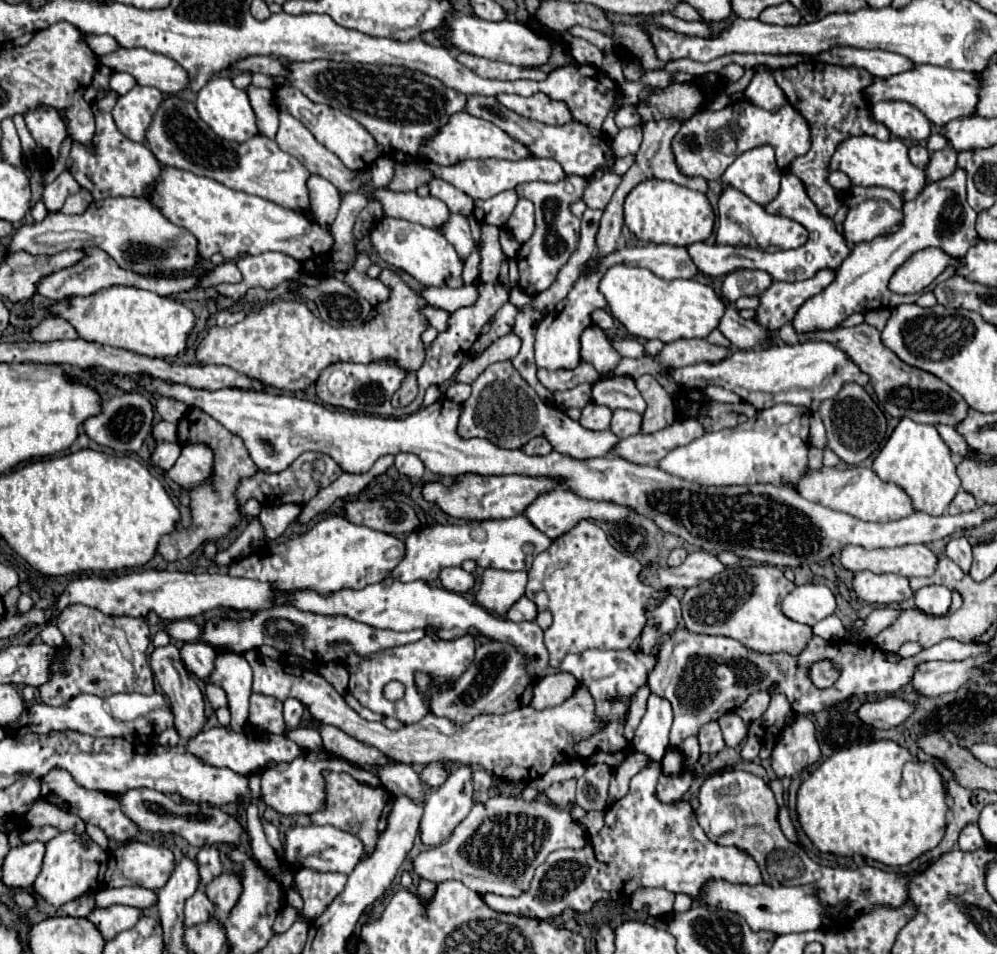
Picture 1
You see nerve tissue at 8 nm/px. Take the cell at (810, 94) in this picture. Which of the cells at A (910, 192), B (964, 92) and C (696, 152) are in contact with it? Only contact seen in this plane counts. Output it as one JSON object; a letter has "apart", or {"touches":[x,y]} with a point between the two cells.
{"A":{"touches":[851,137]},"B":{"touches":[866,89]},"C":{"touches":[806,126]}}

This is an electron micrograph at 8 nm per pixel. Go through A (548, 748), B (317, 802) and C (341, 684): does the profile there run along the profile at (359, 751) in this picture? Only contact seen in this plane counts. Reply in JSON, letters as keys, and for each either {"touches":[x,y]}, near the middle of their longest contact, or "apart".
{"A":{"touches":[355,738]},"B":{"touches":[341,757]},"C":"apart"}

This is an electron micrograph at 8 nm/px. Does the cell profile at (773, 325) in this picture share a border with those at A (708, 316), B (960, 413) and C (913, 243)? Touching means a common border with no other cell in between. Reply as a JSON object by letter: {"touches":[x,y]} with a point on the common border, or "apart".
{"A":"apart","B":{"touches":[783,325]},"C":{"touches":[813,295]}}

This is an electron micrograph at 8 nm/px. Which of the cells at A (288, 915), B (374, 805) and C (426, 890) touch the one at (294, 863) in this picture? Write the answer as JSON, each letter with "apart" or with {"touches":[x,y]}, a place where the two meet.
{"A":"apart","B":{"touches":[345,831]},"C":"apart"}

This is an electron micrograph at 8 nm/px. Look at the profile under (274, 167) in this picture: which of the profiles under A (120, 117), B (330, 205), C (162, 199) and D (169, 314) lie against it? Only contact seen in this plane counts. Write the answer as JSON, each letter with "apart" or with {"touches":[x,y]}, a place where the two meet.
{"A":{"touches":[152,119]},"B":{"touches":[309,198]},"C":{"touches":[240,191]},"D":"apart"}

